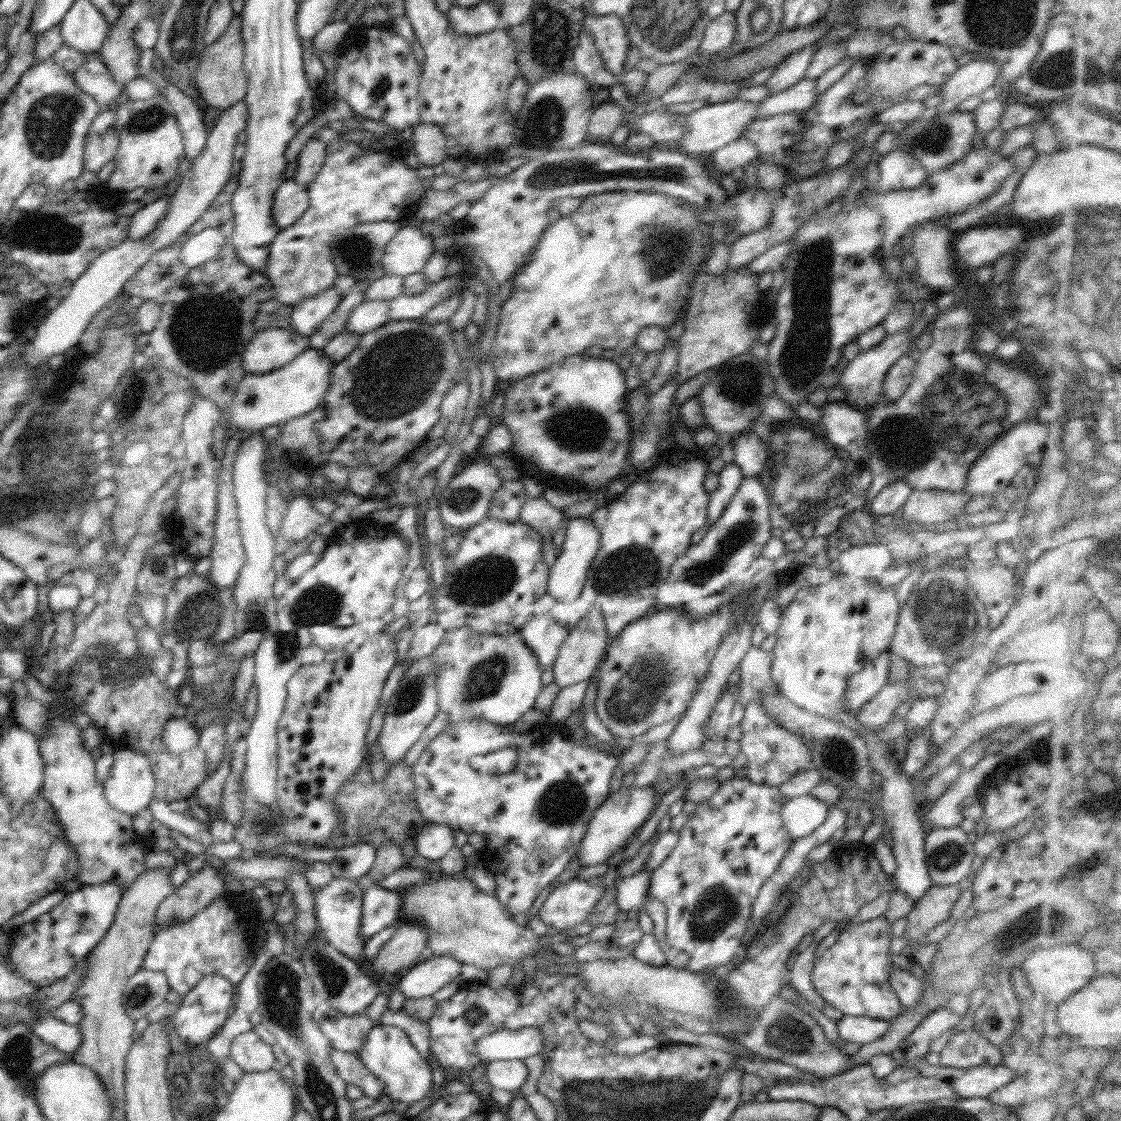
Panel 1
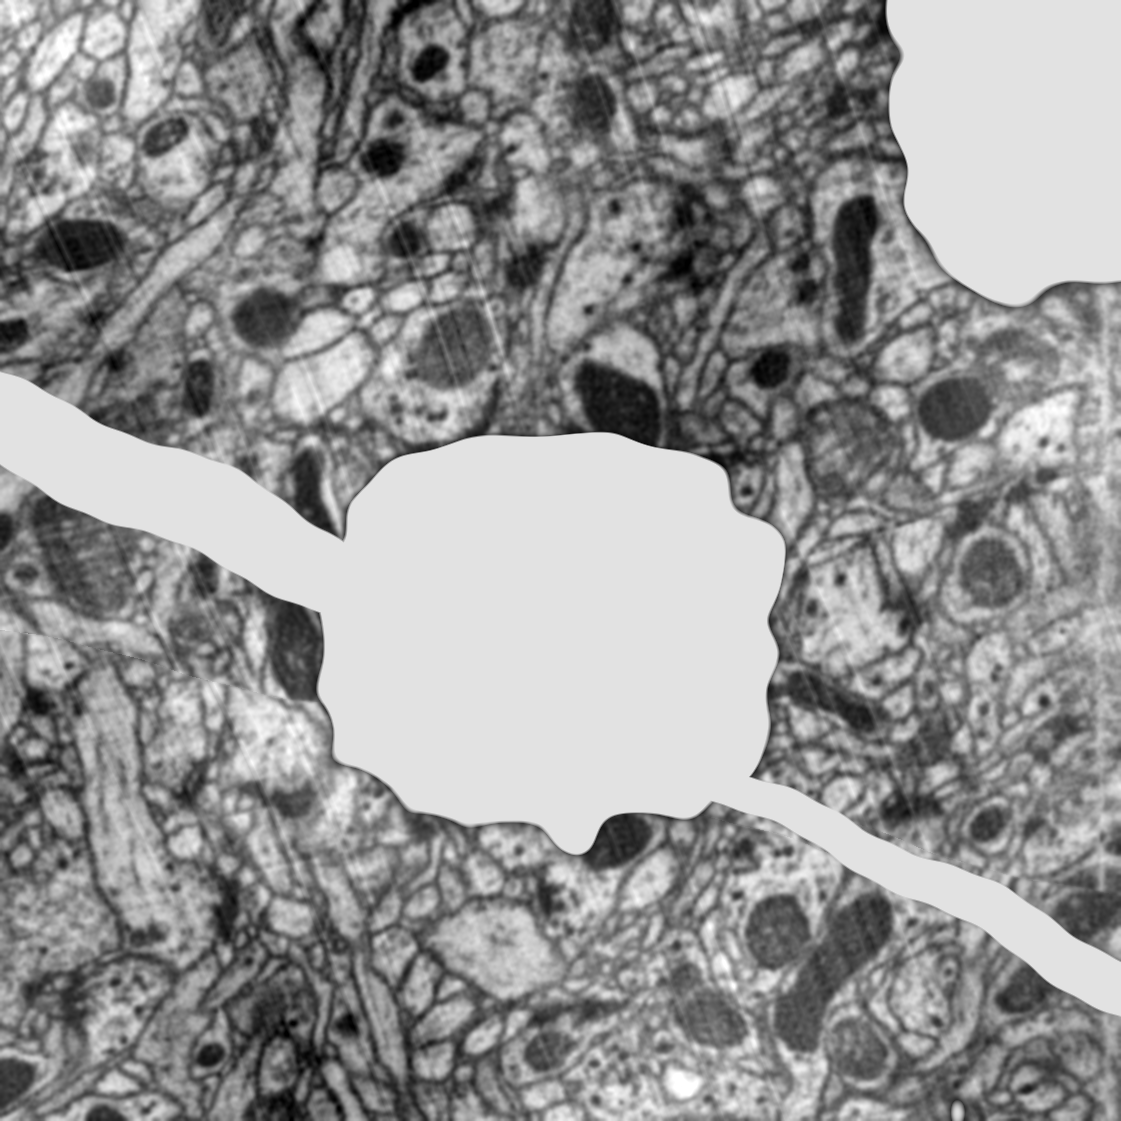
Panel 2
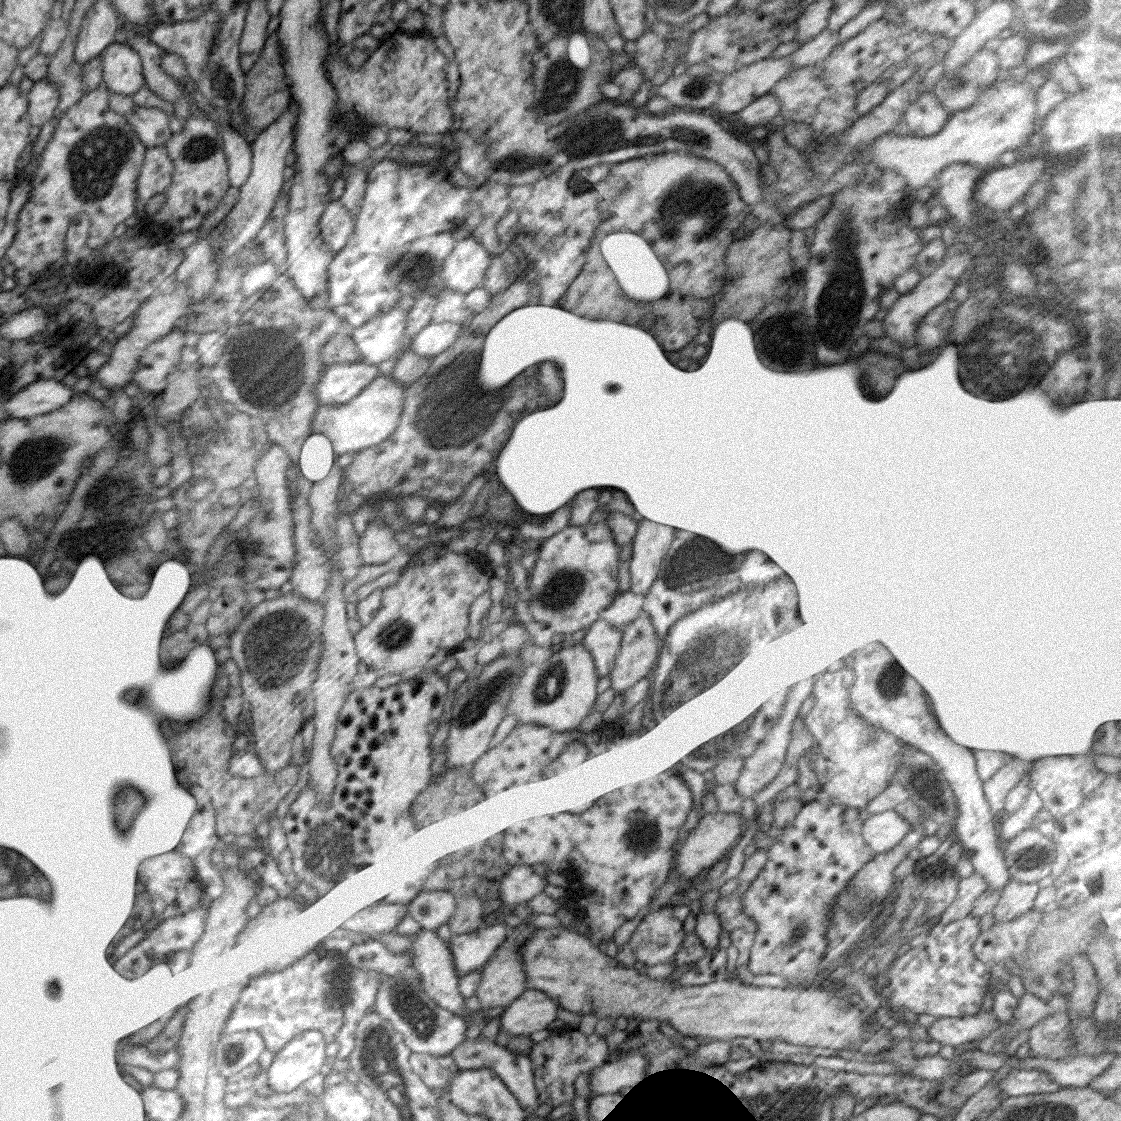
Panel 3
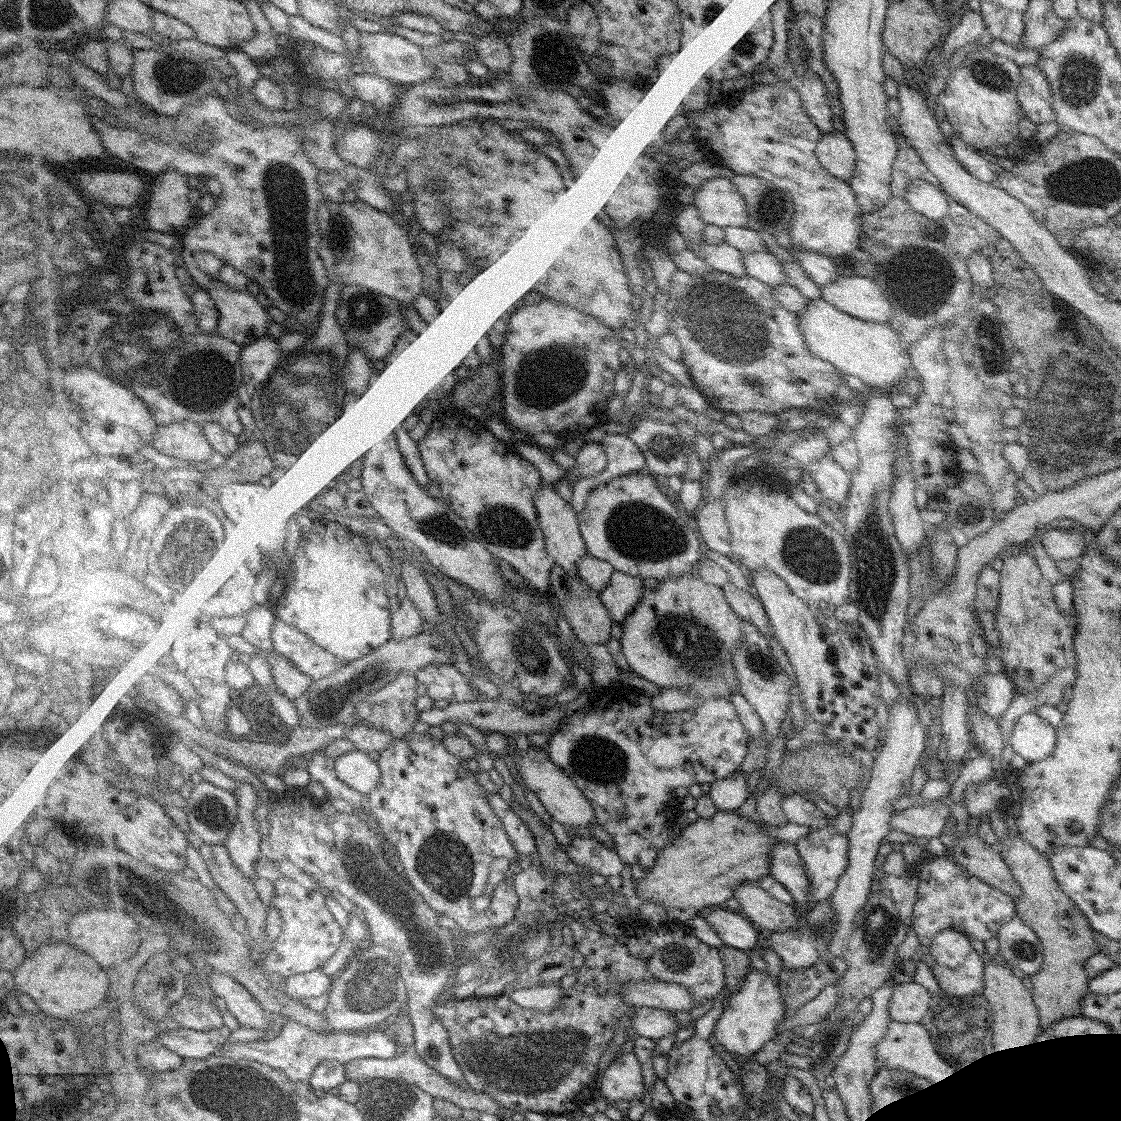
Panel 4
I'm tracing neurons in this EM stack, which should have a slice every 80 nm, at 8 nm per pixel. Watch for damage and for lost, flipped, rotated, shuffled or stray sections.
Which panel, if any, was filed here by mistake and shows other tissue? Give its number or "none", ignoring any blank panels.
none

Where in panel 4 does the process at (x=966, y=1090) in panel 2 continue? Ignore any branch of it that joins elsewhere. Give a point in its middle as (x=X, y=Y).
(x=237, y=1000)

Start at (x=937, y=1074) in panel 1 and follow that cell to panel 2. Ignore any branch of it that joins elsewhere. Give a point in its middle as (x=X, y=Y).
(x=1041, y=1099)

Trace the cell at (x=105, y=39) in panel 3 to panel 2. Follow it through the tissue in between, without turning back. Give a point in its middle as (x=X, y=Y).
(x=57, y=48)

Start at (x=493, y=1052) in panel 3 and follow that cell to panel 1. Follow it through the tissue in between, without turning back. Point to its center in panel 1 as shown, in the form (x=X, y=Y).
(x=420, y=1032)

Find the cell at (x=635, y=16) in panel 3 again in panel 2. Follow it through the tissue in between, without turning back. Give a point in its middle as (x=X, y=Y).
(x=637, y=0)

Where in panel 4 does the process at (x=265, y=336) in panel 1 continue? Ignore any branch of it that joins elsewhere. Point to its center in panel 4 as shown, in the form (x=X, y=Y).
(x=860, y=297)

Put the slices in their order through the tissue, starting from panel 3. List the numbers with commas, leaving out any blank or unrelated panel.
3, 1, 4, 2

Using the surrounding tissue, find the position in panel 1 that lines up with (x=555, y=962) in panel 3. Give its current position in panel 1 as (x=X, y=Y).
(x=468, y=922)

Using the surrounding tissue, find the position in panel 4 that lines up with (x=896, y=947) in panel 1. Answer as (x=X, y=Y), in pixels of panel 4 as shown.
(x=262, y=904)

